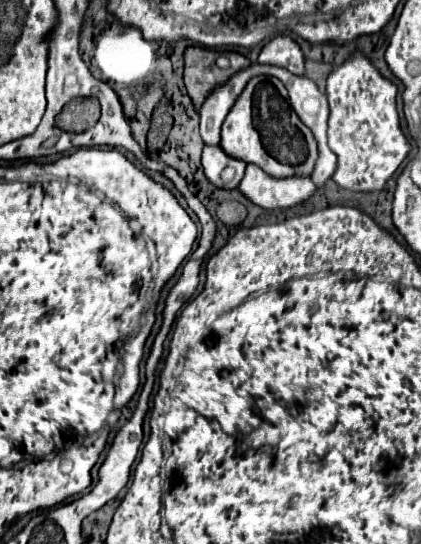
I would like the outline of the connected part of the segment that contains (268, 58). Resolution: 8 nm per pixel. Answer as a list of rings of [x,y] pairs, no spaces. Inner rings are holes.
[[[288,36],[272,38],[258,56],[260,64],[280,66],[292,74],[304,74],[304,54],[300,46]]]

